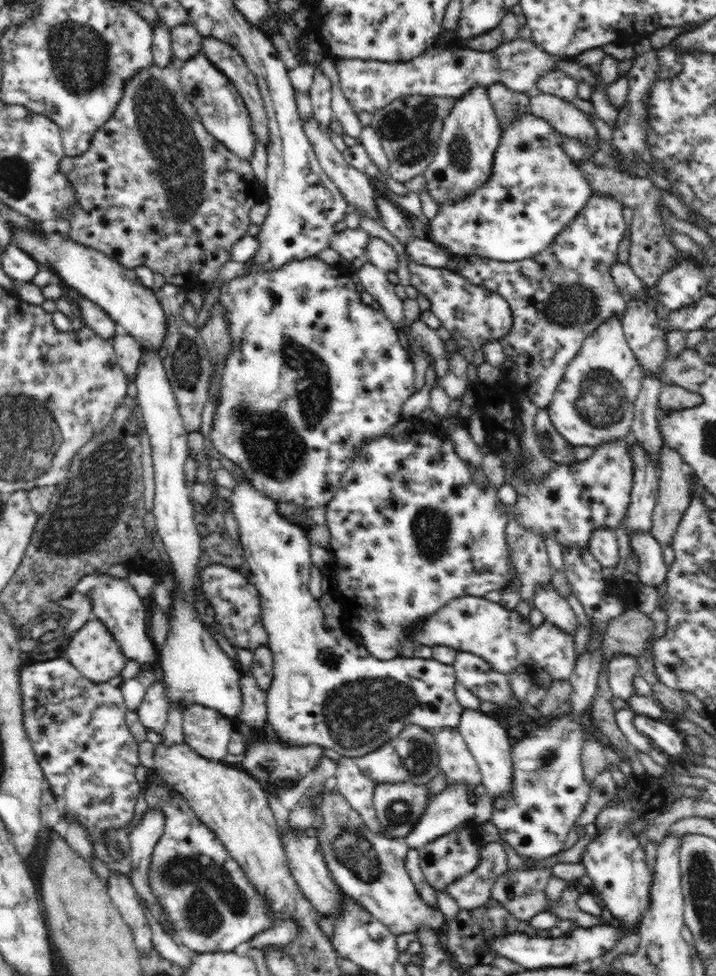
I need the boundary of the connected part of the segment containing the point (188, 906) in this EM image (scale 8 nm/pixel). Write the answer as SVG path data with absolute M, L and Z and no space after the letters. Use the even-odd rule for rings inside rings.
M148 783L144 798L149 810L164 815L164 834L154 846L149 871L150 887L158 897L164 913L168 915L178 944L185 945L193 952L232 952L240 944L254 938L276 925L270 915L268 901L256 891L240 864L232 858L214 832L211 832L190 809L187 801L168 784Z

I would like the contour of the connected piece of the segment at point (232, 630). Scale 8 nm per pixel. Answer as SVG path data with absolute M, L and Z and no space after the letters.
M210 564L199 572L202 594L208 596L208 601L214 608L214 623L218 624L224 636L234 648L247 648L252 652L260 645L268 644L267 632L262 622L260 595L256 587L237 569L223 564Z

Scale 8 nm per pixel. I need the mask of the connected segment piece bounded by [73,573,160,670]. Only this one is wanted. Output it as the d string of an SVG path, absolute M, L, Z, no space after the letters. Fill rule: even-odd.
M106 573L103 575L83 576L73 588L92 601L95 618L100 619L114 635L118 646L127 660L138 662L140 670L159 669L160 656L158 646L148 637L148 611L134 587L125 578L116 578Z

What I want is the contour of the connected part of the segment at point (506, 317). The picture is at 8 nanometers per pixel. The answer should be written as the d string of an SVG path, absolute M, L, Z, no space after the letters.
M453 266L427 268L420 272L409 272L411 285L430 299L430 310L440 319L442 327L450 331L458 342L458 352L463 354L467 363L478 366L484 361L483 345L487 340L498 340L512 332L512 313L509 304L495 292L470 284Z

